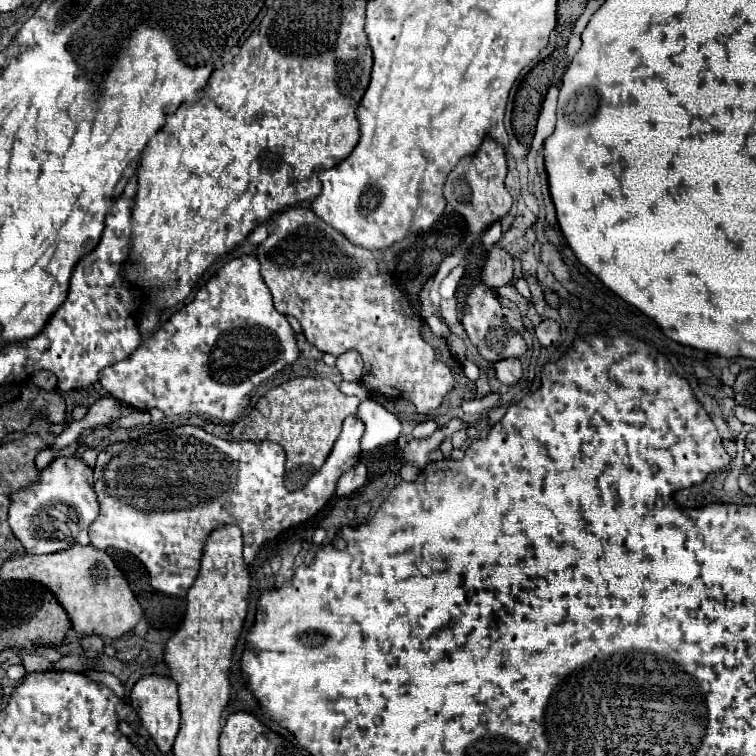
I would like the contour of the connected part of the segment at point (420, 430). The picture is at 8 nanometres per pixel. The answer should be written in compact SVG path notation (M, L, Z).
M424 421L424 423L418 423L416 427L414 427L414 431L412 431L412 435L414 437L430 437L434 431L436 431L436 423L434 421Z

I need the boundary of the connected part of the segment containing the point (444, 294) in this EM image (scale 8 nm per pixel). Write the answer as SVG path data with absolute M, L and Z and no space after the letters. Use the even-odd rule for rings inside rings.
M456 267L446 279L442 279L442 283L440 283L440 297L442 299L454 297L454 289L458 287L458 281L462 279L462 275L464 275L464 269L462 267Z

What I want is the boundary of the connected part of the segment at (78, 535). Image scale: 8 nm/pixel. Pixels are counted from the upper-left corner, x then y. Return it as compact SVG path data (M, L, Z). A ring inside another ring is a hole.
M56 457L44 471L40 481L28 485L10 497L8 523L14 537L30 555L56 553L72 545L88 545L88 527L98 517L98 501L94 493L92 469L78 457Z

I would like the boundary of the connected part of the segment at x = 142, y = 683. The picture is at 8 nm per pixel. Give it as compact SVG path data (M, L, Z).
M146 675L142 677L134 689L132 689L132 707L140 717L142 727L150 733L154 743L162 753L170 753L178 727L180 727L180 711L178 711L178 687L170 677L160 677L160 675Z

